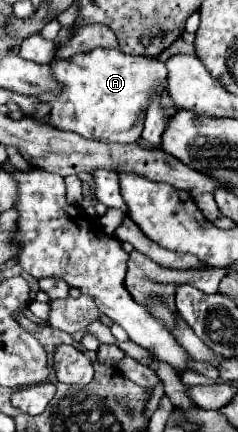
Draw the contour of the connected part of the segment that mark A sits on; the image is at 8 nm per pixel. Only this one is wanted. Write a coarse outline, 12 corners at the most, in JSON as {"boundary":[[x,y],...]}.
{"boundary":[[92,49],[50,63],[48,125],[136,143],[158,59]]}

